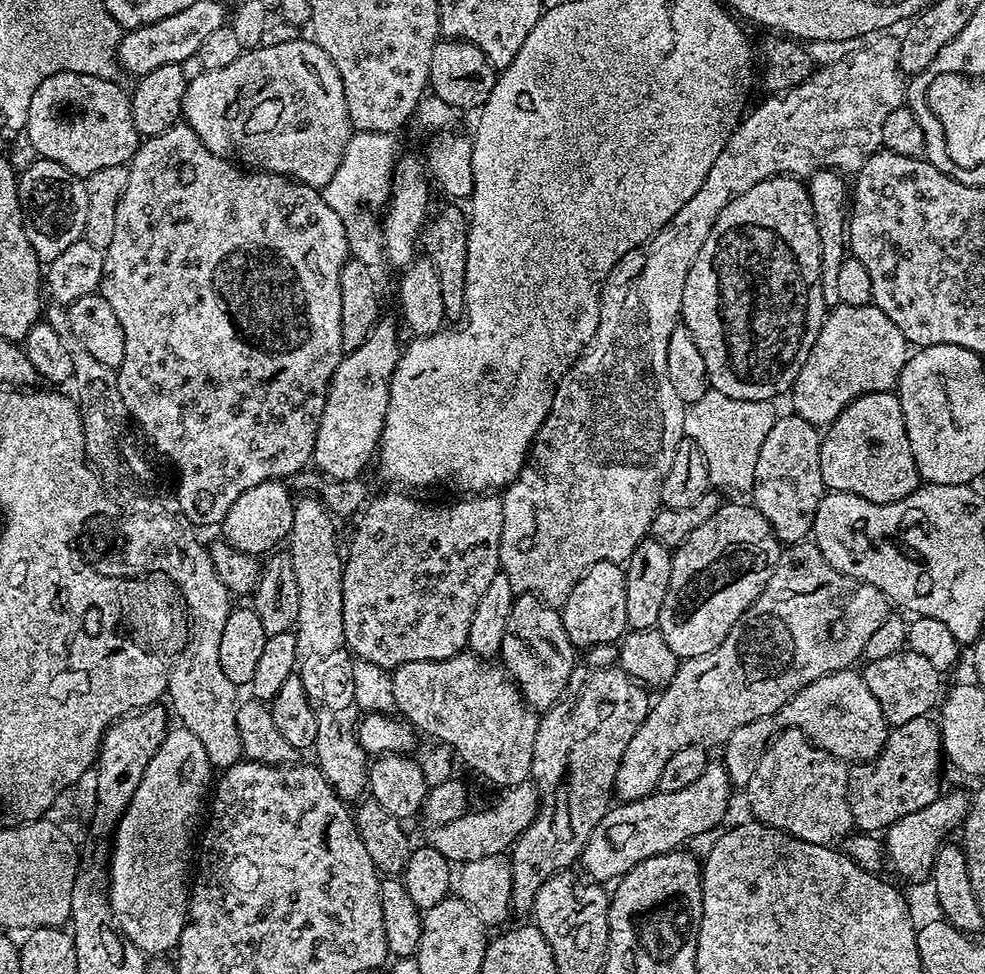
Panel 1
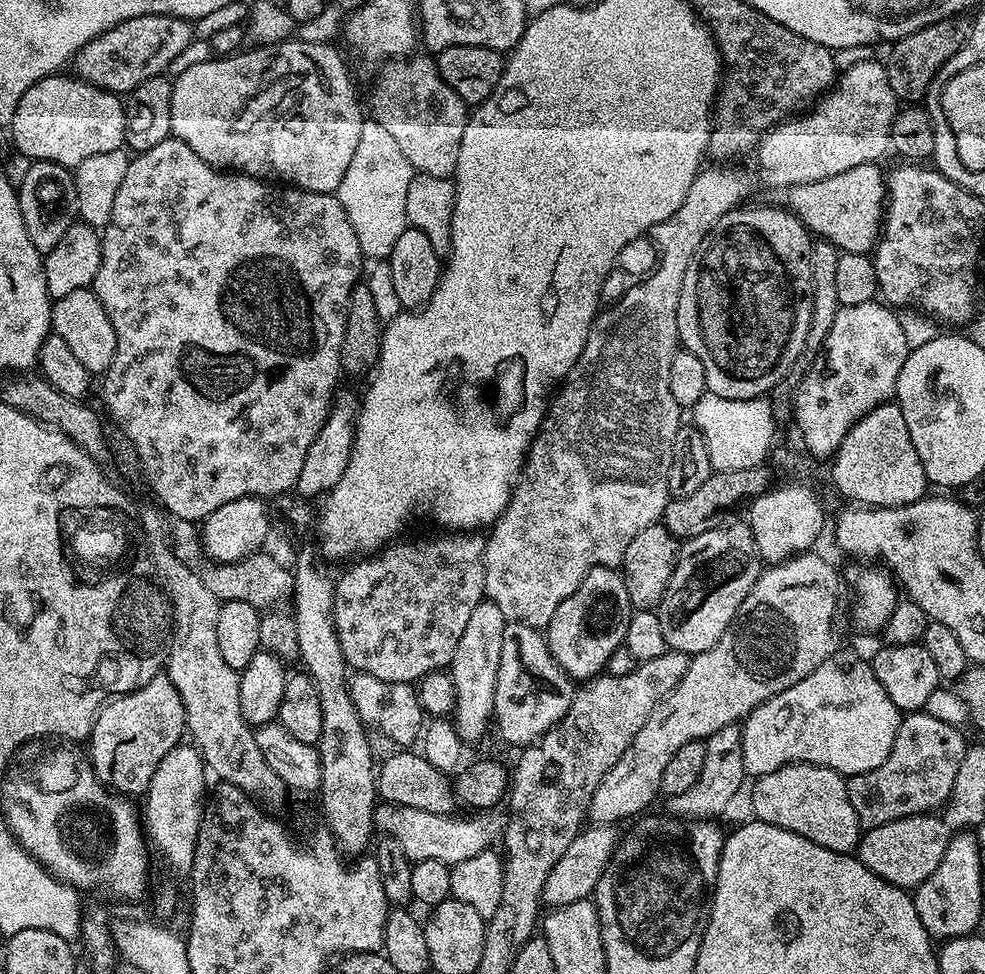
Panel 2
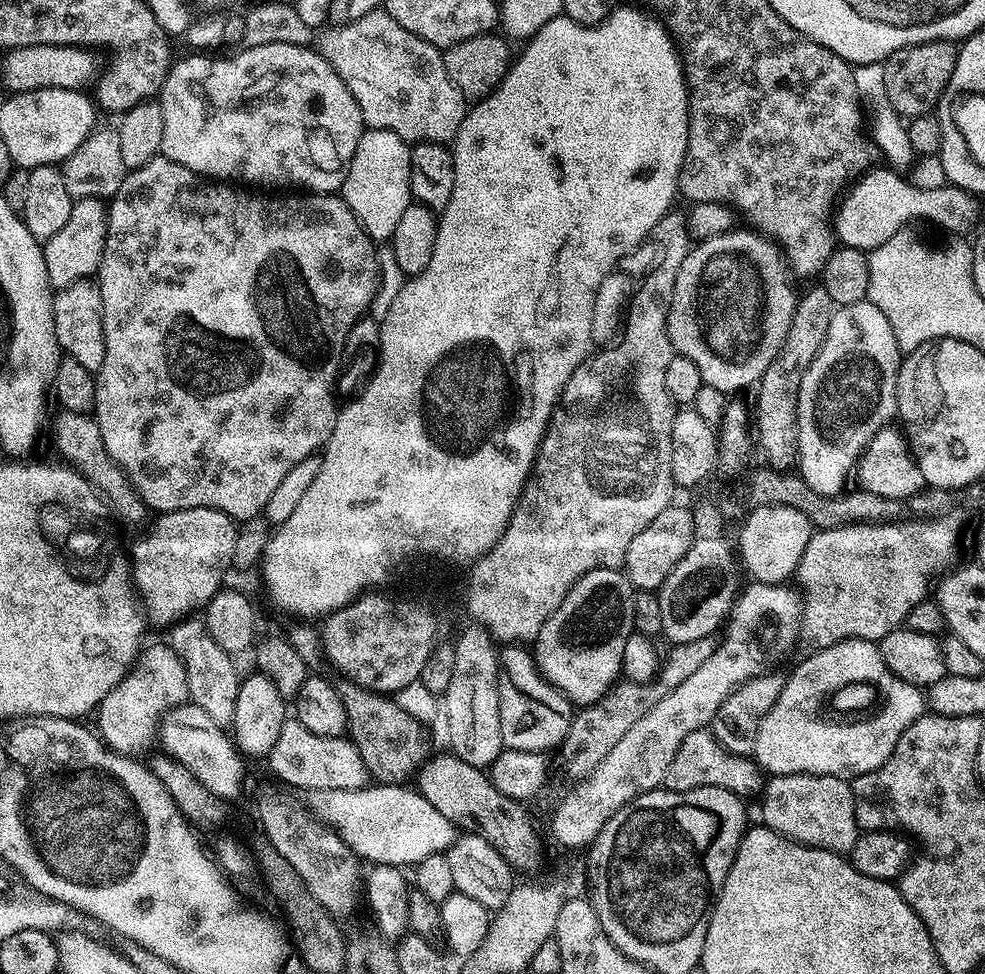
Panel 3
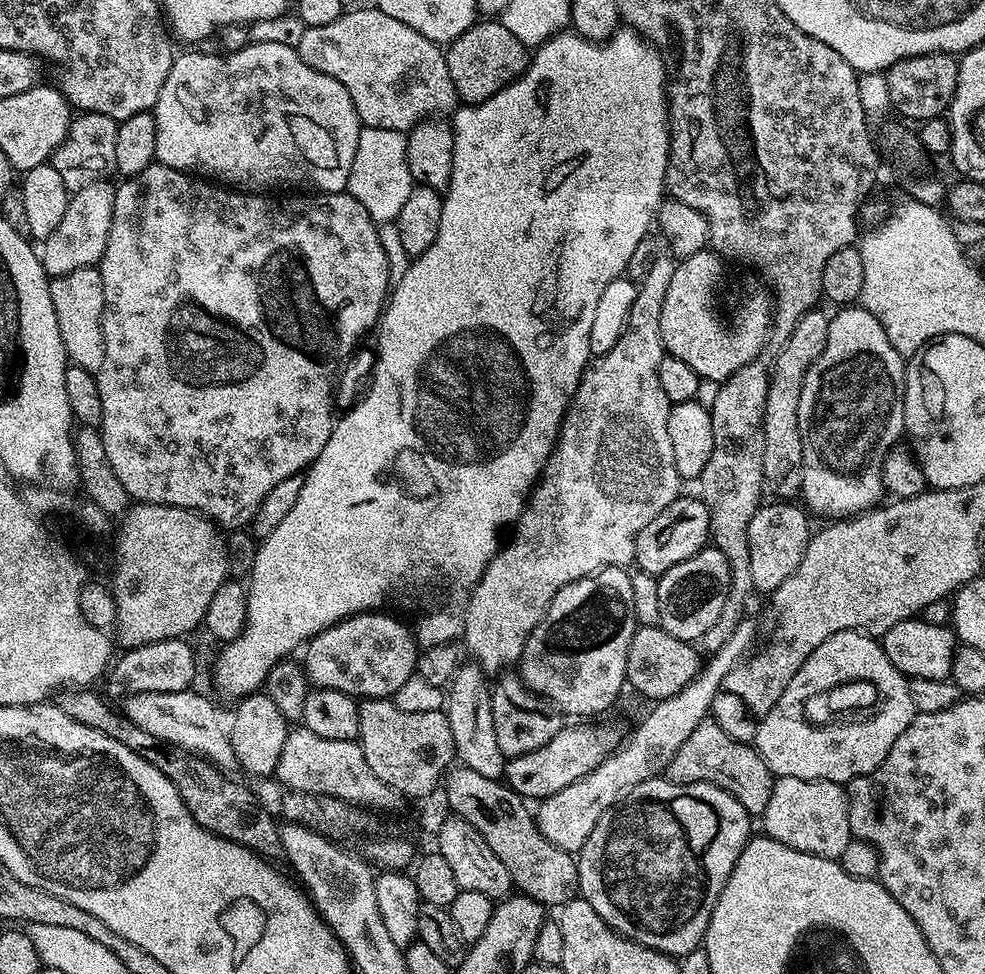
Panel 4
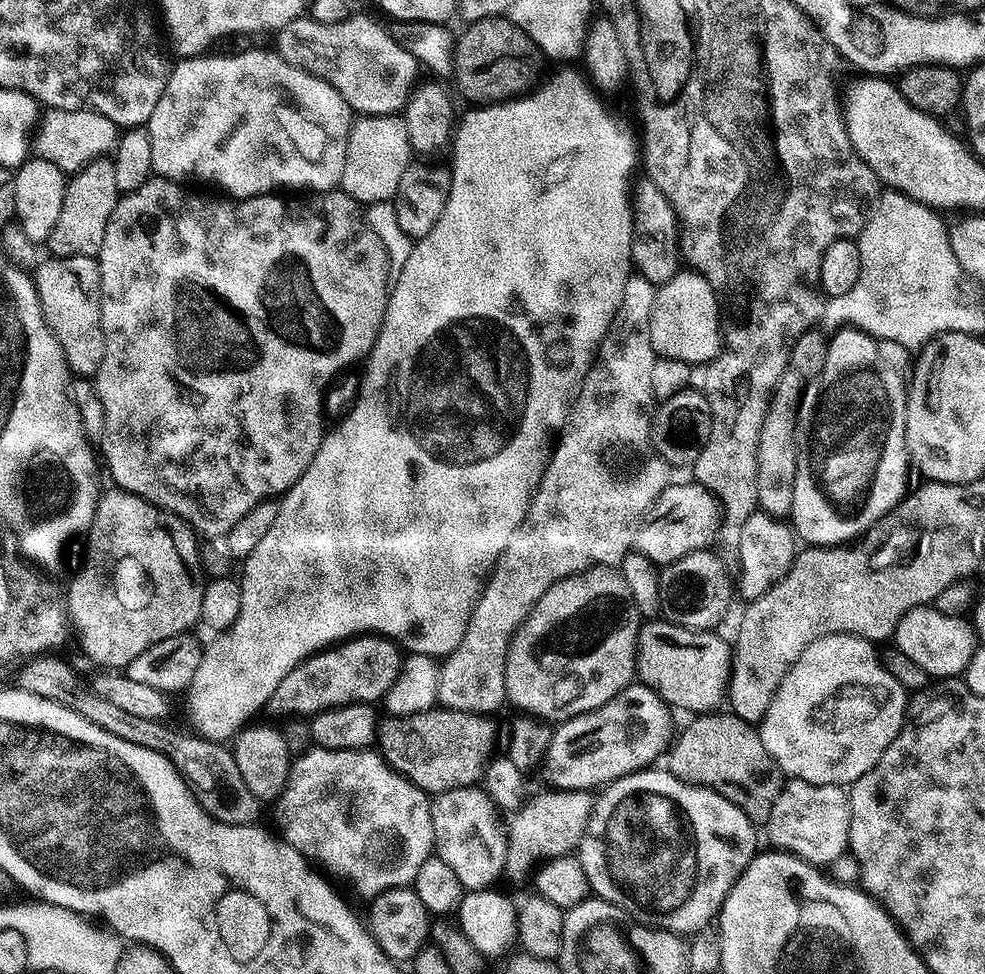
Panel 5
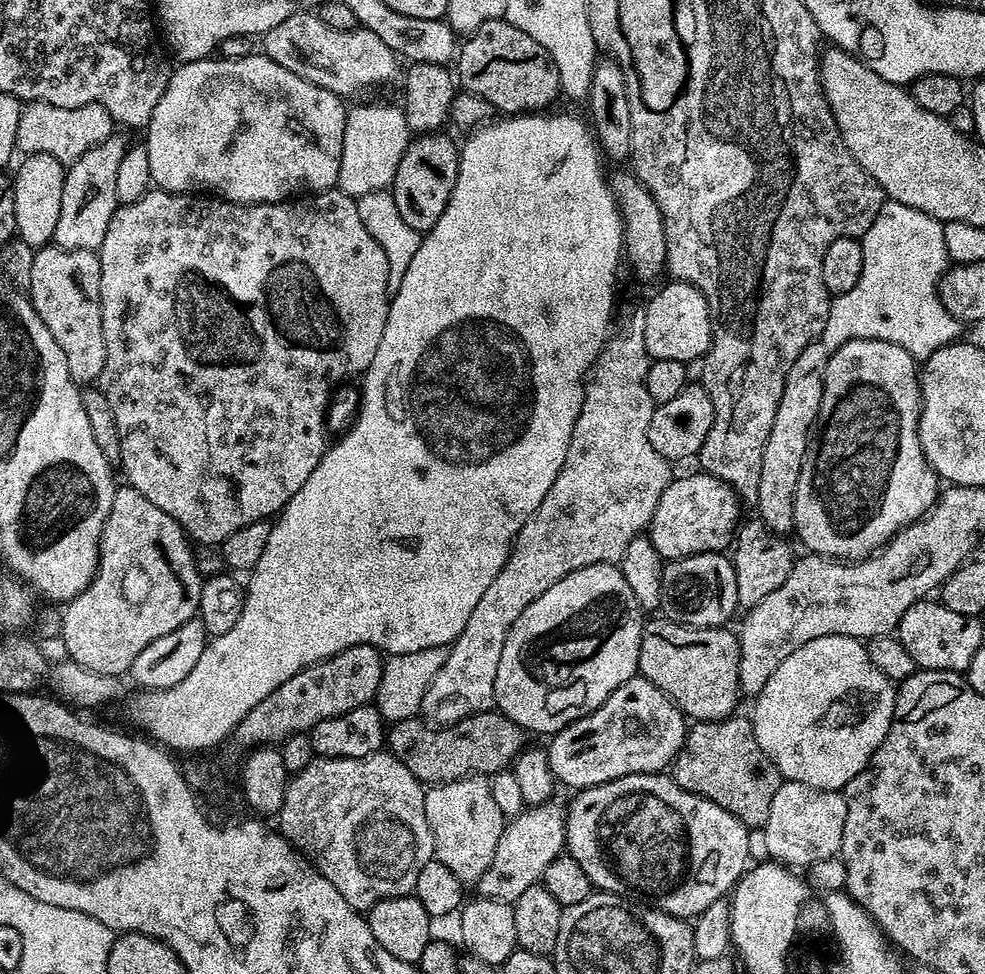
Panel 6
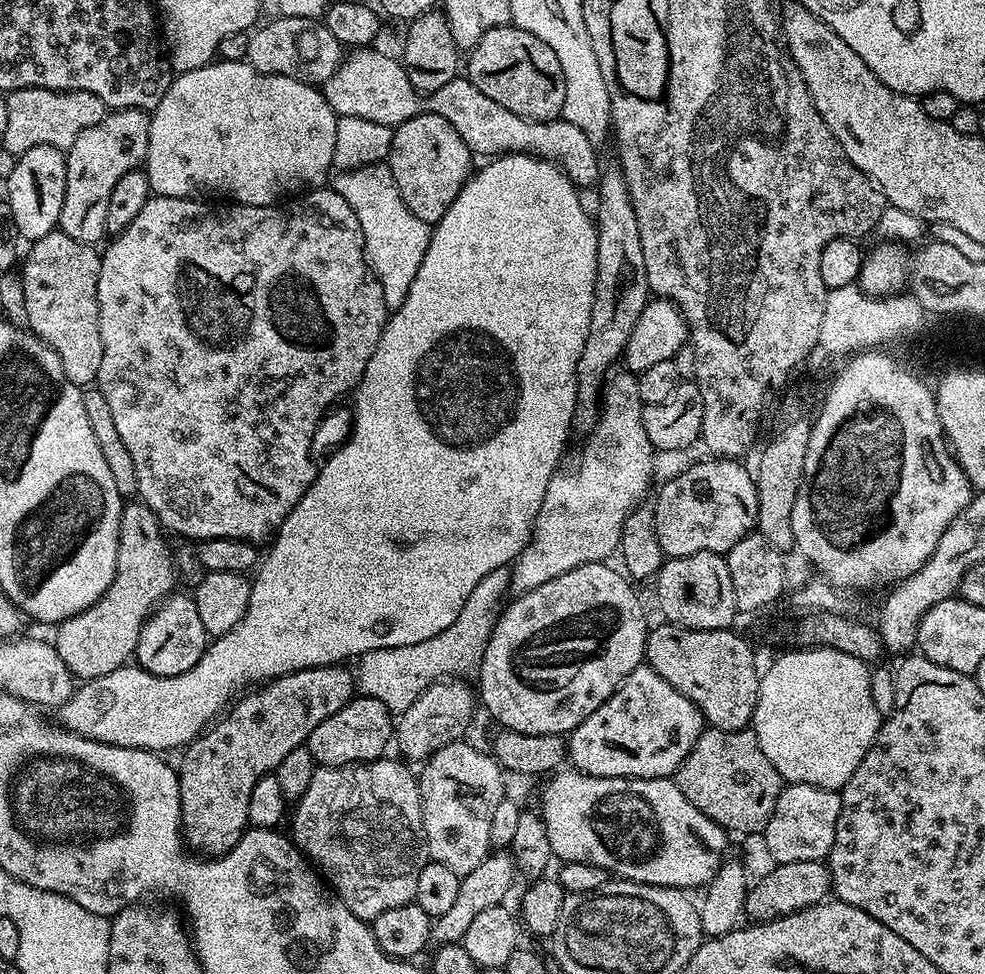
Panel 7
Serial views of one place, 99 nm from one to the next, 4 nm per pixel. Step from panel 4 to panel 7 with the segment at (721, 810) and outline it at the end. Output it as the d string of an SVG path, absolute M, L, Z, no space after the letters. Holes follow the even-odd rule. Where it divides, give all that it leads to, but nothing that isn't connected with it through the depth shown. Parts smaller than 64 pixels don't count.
M557 770L544 780L548 781L540 792L538 807L538 815L544 820L550 838L553 857L560 859L561 856L564 862L590 863L609 870L615 869L619 860L640 860L640 883L657 884L663 888L703 889L716 876L725 859L724 847L729 837L725 829L706 818L706 814L682 794L679 783L668 778L634 780L626 776L591 776L583 770L564 771Z

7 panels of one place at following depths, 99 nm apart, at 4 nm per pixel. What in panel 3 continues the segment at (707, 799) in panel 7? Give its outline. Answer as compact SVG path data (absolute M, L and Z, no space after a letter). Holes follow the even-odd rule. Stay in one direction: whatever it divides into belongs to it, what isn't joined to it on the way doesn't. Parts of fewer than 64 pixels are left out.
M699 728L682 741L682 746L678 746L674 759L670 761L670 767L666 769L663 787L669 792L685 792L695 788L725 788L735 796L749 798L748 796L755 792L757 795L765 783L765 773L755 759L733 756L717 743L708 728Z

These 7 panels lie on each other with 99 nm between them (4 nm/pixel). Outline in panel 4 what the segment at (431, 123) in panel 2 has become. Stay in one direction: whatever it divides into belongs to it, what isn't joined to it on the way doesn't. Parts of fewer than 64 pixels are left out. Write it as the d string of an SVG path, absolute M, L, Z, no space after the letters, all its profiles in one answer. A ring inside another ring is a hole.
M375 6L360 8L357 12L345 11L330 26L305 28L295 49L302 62L346 86L361 125L365 128L381 128L407 134L421 120L451 113L457 107L456 87L450 78L448 61L441 45L432 43L418 34L418 30L410 30L410 26L398 22L398 18L390 18L390 14Z

